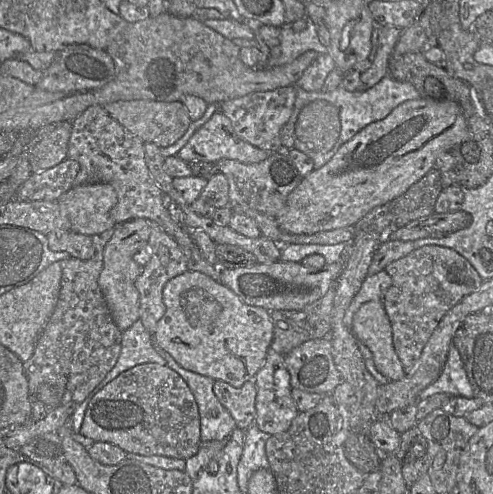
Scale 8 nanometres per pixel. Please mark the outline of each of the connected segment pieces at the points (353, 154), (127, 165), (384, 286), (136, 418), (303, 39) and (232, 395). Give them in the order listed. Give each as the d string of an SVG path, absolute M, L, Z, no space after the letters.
M419 98L398 105L384 119L361 129L345 142L321 168L303 177L288 195L282 212L275 218L279 227L292 234L314 234L354 225L374 208L399 197L434 168L436 158L451 151L464 138L467 123L461 107L454 101Z
M100 105L88 107L71 124L67 158L80 165L73 186L95 183L112 185L117 192L117 203L111 209L110 216L116 224L145 218L158 223L171 237L177 231L183 233L184 226L170 215L167 198L148 169L144 142L138 136L122 126Z
M384 269L374 275L367 276L345 312L343 318L345 326L351 329L353 316L364 303L383 300L391 284L392 279Z
M136 365L106 384L91 399L79 433L95 442L109 442L126 453L187 459L200 448L200 417L194 396L182 377L166 365Z
M306 16L306 27L302 31L294 31L290 24L280 27L279 44L270 49L267 67L289 64L306 51L313 50L319 54L327 54L328 48L319 40L317 25Z
M215 380L213 392L228 410L237 428L246 430L255 424L257 388L253 380L246 381L240 387L233 387L224 381Z

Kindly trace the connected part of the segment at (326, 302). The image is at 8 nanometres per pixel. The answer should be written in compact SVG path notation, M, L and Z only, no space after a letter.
M336 284L327 293L301 310L273 310L271 348L286 355L306 341L329 336Z

